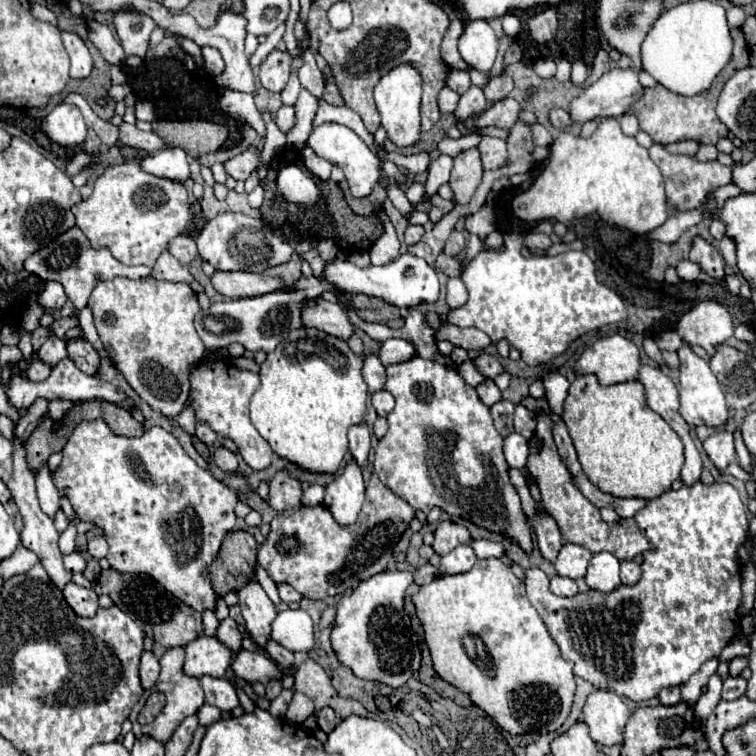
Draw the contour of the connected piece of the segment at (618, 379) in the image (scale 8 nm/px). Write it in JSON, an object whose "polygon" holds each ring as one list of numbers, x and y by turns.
{"polygon":[[610,335,582,353,576,361,576,373,594,373,602,385,616,385,636,381,640,365,640,347,622,335]]}

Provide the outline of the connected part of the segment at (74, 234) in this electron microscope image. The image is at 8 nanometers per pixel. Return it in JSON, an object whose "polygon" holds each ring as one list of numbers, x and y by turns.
{"polygon":[[72,227,70,231,66,231,64,235,56,237,56,241,48,243,44,249,38,249,36,253,32,253,32,257,28,257,24,261,24,269,30,275,40,277,42,281,58,281,62,283,68,299,74,303,76,311,80,311,82,307,86,307,88,297,92,293,92,289,98,285,98,281,108,281,112,277,128,277,128,279,140,279,140,277,148,277,150,269,144,265,138,267,128,267,122,265,120,261,116,261,108,249,92,249,88,239,84,237,84,233,78,227]]}

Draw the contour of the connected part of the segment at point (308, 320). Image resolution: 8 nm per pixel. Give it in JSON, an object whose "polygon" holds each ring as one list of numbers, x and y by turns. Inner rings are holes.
{"polygon":[[322,297,304,301,304,305,300,307,300,315,304,327,314,327,340,339,348,339,352,335,352,323,348,321,340,303,328,303]]}

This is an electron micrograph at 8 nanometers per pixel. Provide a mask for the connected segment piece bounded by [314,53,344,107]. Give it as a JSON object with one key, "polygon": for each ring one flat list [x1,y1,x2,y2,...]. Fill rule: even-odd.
{"polygon":[[314,53,314,55,316,55,316,61,318,61,318,67,320,67,320,71,324,73,324,79,326,79,326,89,324,89,324,97,322,97,322,99,324,99,326,103,330,103,330,105,342,107,342,105,344,105,344,99,342,99,342,95,340,95,336,83,334,83,334,75,332,75,330,65,328,65,318,53]]}

